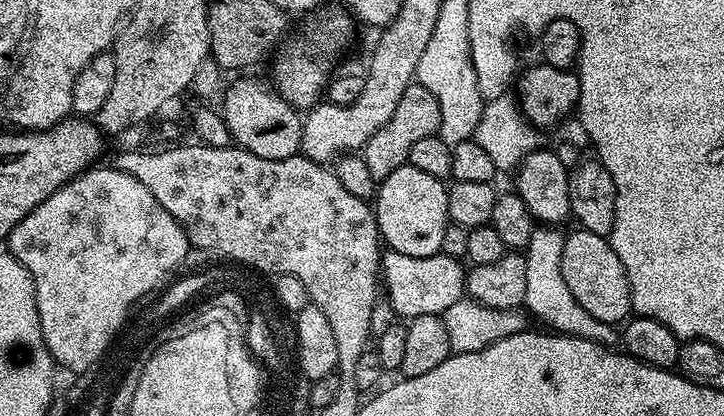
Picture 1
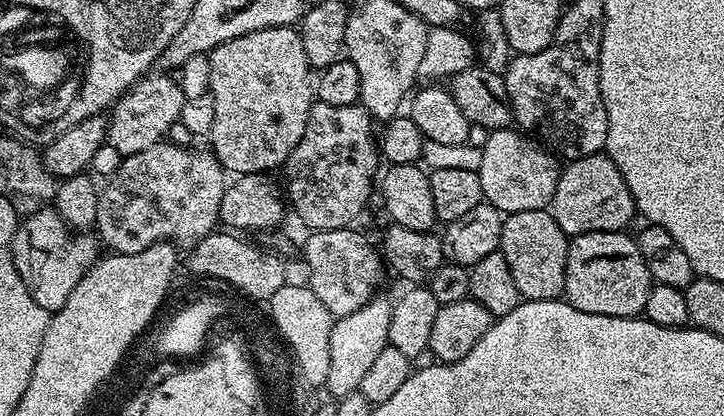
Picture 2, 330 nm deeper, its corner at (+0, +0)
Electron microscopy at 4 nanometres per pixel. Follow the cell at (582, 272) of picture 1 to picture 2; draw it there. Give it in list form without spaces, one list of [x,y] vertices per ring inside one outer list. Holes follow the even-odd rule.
[[[627,231],[591,232],[571,237],[566,254],[564,296],[586,314],[639,317],[653,286],[650,270],[637,241]]]

